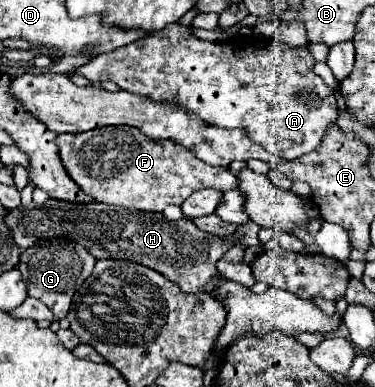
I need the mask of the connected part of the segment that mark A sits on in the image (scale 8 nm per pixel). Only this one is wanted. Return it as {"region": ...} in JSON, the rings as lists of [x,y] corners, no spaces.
{"region":[[[169,24],[169,28],[165,28],[163,32],[145,36],[141,40],[135,40],[133,44],[99,54],[97,58],[83,64],[83,68],[77,68],[75,74],[83,74],[93,82],[111,80],[123,90],[147,96],[153,102],[171,102],[197,116],[205,124],[221,128],[243,128],[253,142],[257,142],[277,158],[293,160],[303,154],[315,152],[315,148],[321,146],[321,138],[325,136],[327,128],[335,124],[339,110],[331,90],[313,72],[315,58],[305,46],[291,48],[277,40],[269,44],[253,36],[235,36],[227,42],[215,44],[193,36],[191,28],[193,26]]]}

